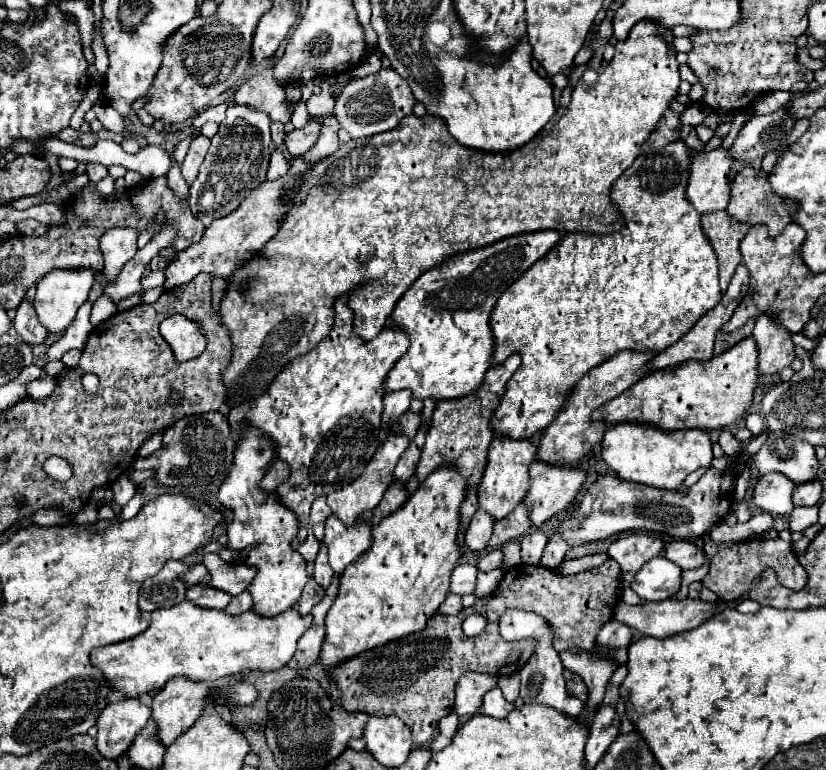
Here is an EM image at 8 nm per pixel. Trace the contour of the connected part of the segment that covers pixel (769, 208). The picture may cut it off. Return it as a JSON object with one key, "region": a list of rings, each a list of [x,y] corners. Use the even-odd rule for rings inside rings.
{"region":[[[743,168],[741,172],[735,174],[735,178],[731,180],[731,198],[729,198],[729,206],[727,206],[727,214],[741,224],[749,224],[749,226],[767,226],[769,238],[775,238],[777,234],[783,232],[783,228],[791,222],[791,210],[795,210],[795,206],[791,202],[783,202],[781,198],[777,198],[771,192],[771,186],[767,182],[767,174],[763,170],[753,170],[753,168]]]}

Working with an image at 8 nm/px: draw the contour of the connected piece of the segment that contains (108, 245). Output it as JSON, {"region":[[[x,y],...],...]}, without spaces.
{"region":[[[133,228],[107,230],[107,234],[103,234],[103,238],[99,240],[99,248],[105,258],[103,274],[105,274],[107,286],[111,286],[111,282],[115,282],[125,262],[131,260],[137,252],[137,232]]]}

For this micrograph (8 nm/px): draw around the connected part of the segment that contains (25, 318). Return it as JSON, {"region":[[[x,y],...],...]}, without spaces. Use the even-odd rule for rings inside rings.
{"region":[[[25,298],[25,302],[21,302],[21,306],[17,308],[15,312],[15,320],[13,320],[13,328],[17,332],[17,336],[35,346],[35,344],[43,344],[45,338],[47,338],[47,332],[45,328],[39,324],[37,316],[35,316],[35,310],[33,310],[33,304]]]}

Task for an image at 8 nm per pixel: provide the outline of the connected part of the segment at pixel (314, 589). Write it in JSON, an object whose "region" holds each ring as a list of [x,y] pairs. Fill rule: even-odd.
{"region":[[[311,578],[311,580],[305,584],[303,596],[301,596],[301,600],[299,600],[299,614],[309,614],[311,608],[323,598],[323,594],[325,594],[325,590],[319,588],[319,586],[315,584],[315,580]]]}

